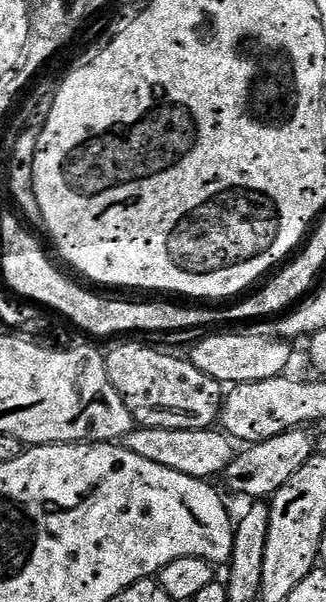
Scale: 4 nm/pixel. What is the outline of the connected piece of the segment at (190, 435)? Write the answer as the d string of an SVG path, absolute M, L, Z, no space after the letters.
M135 427L123 439L125 448L135 451L135 455L143 455L143 459L151 459L151 463L163 463L163 467L171 467L171 471L183 471L183 475L212 478L212 473L224 474L235 456L234 442L224 432L216 428L207 429L146 429Z

